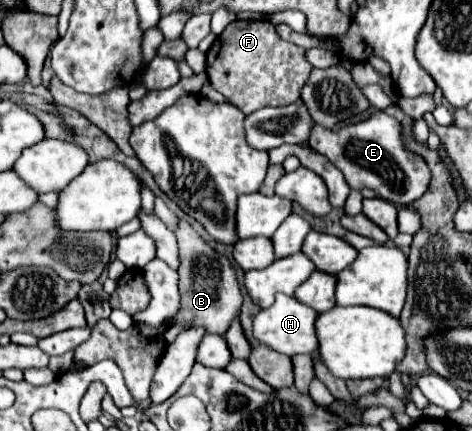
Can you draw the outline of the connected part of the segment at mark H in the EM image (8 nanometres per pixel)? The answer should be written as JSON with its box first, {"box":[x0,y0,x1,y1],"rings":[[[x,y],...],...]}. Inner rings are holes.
{"box":[253,293,317,355],"rings":[[[277,293],[275,303],[269,309],[263,309],[255,315],[253,319],[253,337],[263,343],[269,345],[271,349],[283,353],[283,355],[299,355],[299,353],[313,353],[317,351],[317,337],[315,337],[315,317],[317,313],[313,309],[309,309],[307,305],[301,305],[295,297],[287,297]]]}

